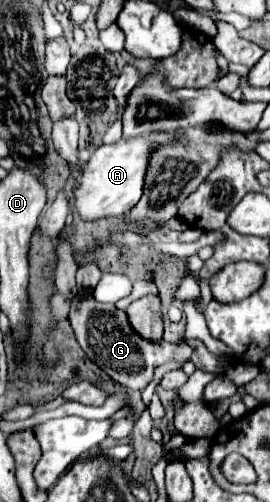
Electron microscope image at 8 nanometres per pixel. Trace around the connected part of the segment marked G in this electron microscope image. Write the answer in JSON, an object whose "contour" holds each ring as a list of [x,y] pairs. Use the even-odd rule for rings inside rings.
{"contour":[[[76,296],[72,300],[72,310],[70,310],[70,326],[76,334],[76,340],[80,344],[80,348],[86,352],[86,356],[98,364],[112,380],[116,380],[118,384],[132,388],[132,390],[144,390],[154,376],[154,370],[166,362],[188,362],[192,356],[192,346],[186,342],[148,342],[144,338],[140,338],[126,320],[126,314],[122,310],[116,310],[114,304],[102,304],[92,300],[90,296]]]}

